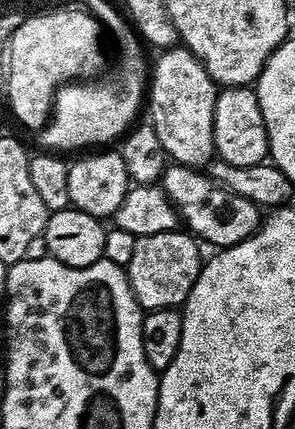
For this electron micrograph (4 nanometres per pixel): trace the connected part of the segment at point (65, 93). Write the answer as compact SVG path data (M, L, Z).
M128 28L124 34L124 47L120 50L120 74L105 73L95 80L76 80L62 86L52 103L48 123L38 132L38 138L44 145L41 147L48 152L65 152L80 150L83 146L100 148L123 139L137 121L136 113L139 110L141 113L146 102L150 62L144 59L143 50L146 46L140 35L135 29Z

